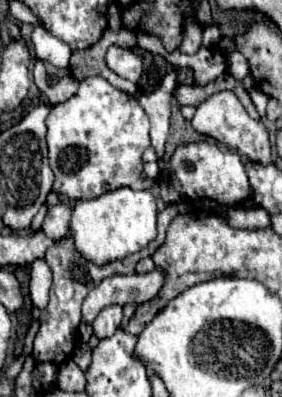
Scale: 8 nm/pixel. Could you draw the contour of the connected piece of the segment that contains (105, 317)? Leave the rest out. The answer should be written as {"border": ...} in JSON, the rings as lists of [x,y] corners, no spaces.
{"border":[[[110,305],[100,311],[100,315],[94,319],[92,327],[94,327],[94,333],[98,335],[98,339],[104,339],[104,337],[114,335],[114,331],[120,327],[120,323],[122,323],[122,305]]]}

